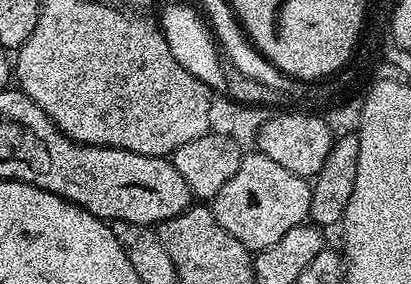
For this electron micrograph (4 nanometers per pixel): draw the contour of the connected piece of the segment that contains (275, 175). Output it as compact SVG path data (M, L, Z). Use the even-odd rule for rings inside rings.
M246 153L242 157L239 172L235 172L235 176L231 176L231 180L227 180L223 188L219 188L217 195L211 199L211 209L215 220L223 228L227 228L227 232L231 232L231 236L235 236L239 244L243 244L251 252L256 252L271 248L271 244L278 242L286 232L291 232L291 228L302 225L309 218L311 186L306 179L295 176L295 172L287 172L287 168L275 164L275 160L271 160L267 155L252 153Z

